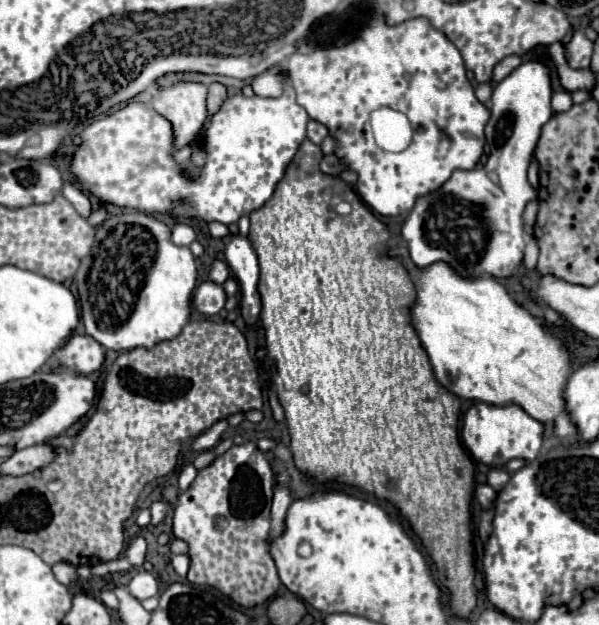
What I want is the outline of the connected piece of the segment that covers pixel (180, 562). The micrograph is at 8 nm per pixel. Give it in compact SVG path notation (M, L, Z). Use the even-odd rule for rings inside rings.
M182 554L182 556L172 556L172 566L180 576L186 576L188 568L190 568L190 556Z

